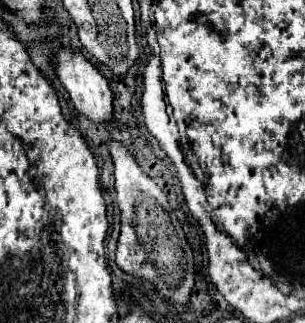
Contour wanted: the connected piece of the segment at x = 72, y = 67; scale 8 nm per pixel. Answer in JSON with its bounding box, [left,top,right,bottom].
[55,49,113,123]

